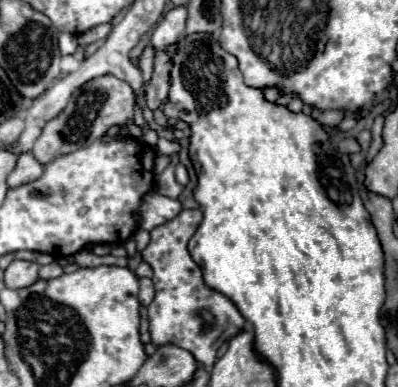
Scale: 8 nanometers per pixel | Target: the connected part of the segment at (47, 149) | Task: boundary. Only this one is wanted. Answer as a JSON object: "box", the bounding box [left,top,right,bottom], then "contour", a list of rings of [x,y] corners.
{"box":[32,76,134,164],"contour":[[[98,76],[90,82],[86,82],[84,86],[80,86],[68,106],[56,116],[52,118],[40,138],[36,140],[32,154],[40,164],[48,164],[58,156],[76,152],[80,148],[86,148],[90,144],[94,144],[98,138],[102,138],[112,126],[124,126],[128,122],[134,120],[134,90],[126,80],[120,80],[116,76]]]}

